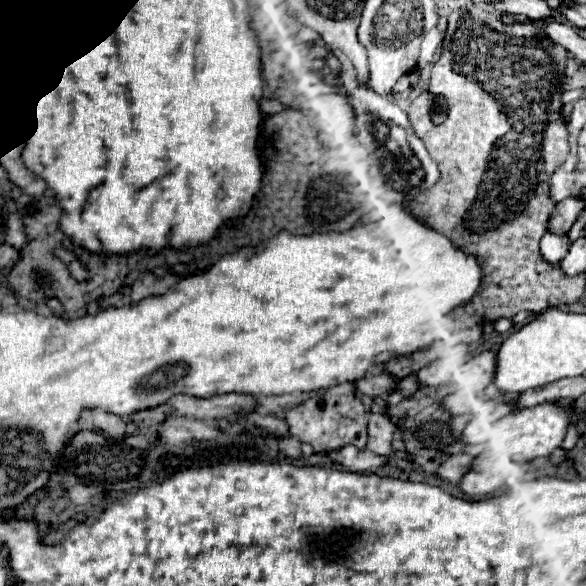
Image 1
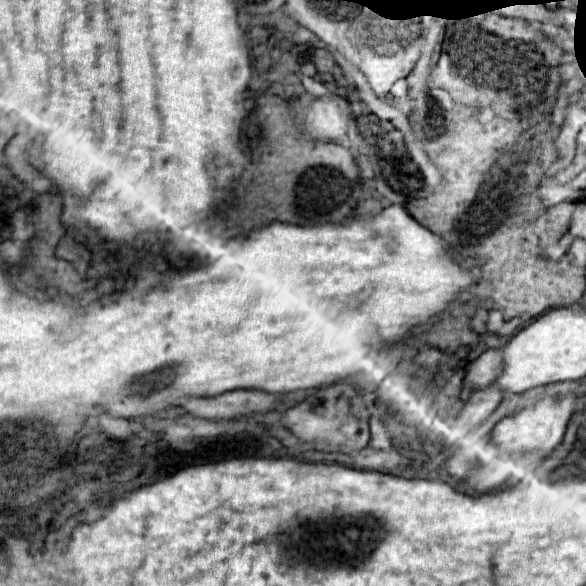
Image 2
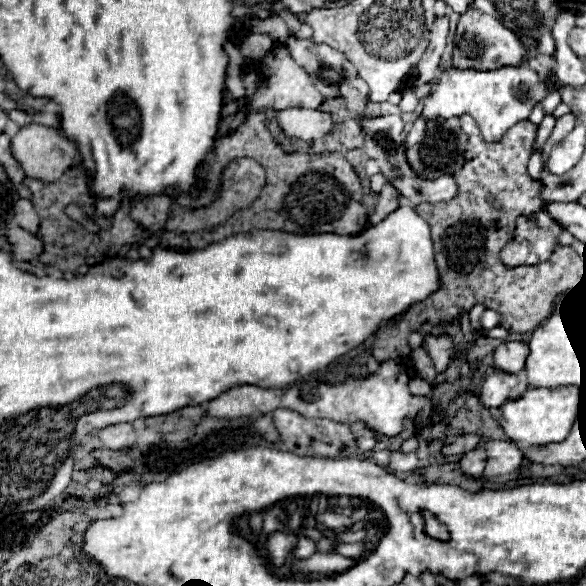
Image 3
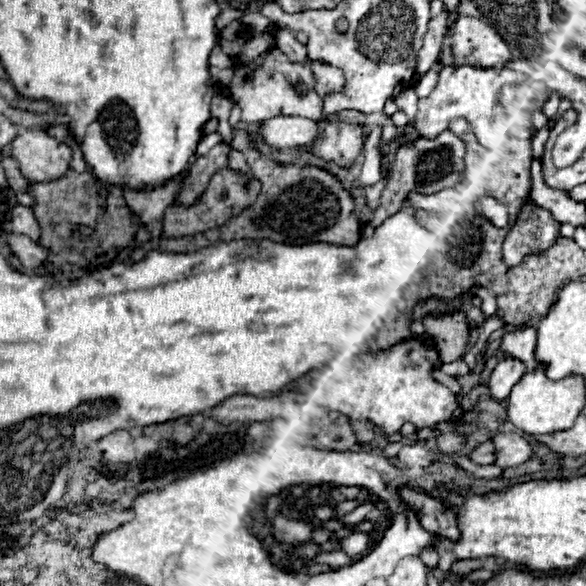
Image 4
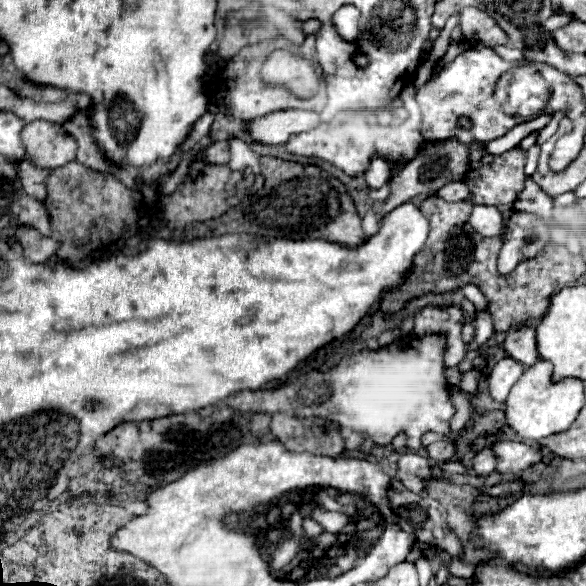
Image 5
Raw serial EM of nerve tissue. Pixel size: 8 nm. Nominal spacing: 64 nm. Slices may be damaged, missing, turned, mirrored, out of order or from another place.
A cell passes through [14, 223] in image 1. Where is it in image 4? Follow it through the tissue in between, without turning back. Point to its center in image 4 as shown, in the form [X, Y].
[23, 223]

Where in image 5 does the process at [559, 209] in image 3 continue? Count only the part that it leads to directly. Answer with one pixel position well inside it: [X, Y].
[533, 200]

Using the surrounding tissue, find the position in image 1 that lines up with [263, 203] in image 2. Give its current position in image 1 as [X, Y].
[271, 212]

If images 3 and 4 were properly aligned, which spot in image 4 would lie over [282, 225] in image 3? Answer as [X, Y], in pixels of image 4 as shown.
[277, 232]

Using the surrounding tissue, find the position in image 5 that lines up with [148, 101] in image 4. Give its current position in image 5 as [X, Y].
[153, 94]

